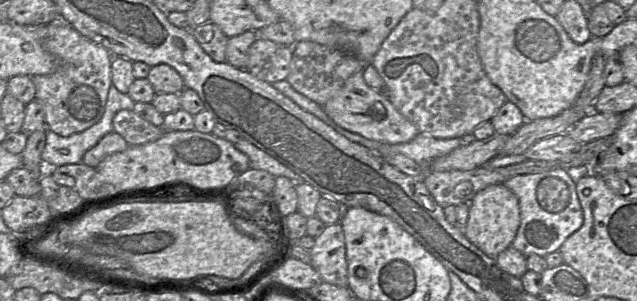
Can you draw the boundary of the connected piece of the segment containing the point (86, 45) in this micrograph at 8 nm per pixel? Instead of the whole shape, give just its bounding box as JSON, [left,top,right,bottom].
[32,20,113,137]

